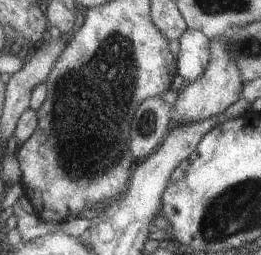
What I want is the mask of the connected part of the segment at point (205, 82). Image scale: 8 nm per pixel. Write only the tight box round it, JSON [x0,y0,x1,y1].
[173,33,243,125]

